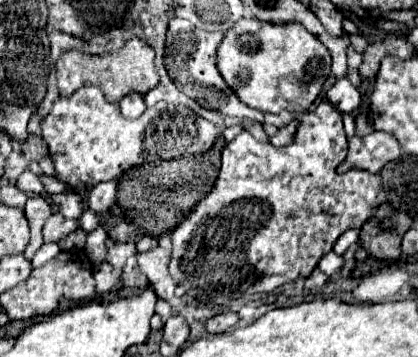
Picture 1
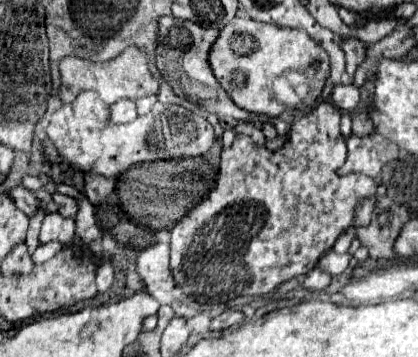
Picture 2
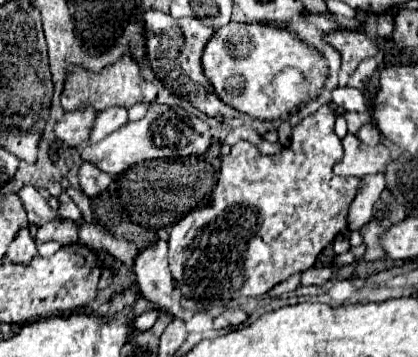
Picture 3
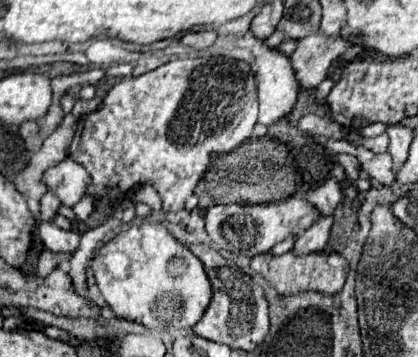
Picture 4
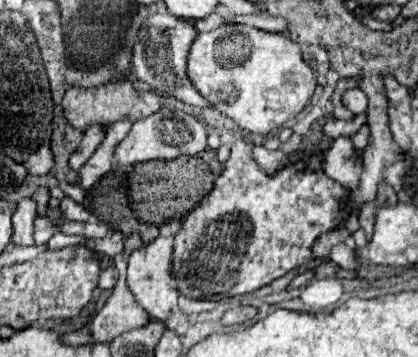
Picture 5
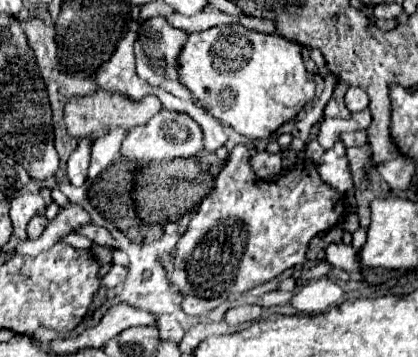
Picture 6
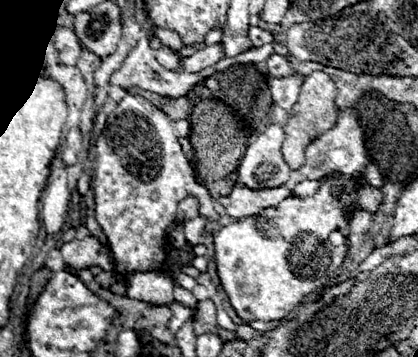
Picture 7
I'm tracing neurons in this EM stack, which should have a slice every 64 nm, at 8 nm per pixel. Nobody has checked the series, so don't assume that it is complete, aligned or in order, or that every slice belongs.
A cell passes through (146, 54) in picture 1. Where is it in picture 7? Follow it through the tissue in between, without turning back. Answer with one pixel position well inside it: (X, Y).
(314, 111)

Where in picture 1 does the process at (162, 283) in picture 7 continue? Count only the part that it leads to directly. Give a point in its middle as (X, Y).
(371, 154)

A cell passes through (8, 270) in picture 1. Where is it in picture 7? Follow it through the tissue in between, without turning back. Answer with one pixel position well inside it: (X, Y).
(277, 1)

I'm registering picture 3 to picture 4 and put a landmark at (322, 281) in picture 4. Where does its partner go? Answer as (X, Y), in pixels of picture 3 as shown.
(85, 90)

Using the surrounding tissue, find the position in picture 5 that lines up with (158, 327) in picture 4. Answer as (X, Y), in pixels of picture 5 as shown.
(243, 25)

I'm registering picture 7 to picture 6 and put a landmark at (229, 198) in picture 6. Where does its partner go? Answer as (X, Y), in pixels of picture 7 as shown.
(182, 186)

